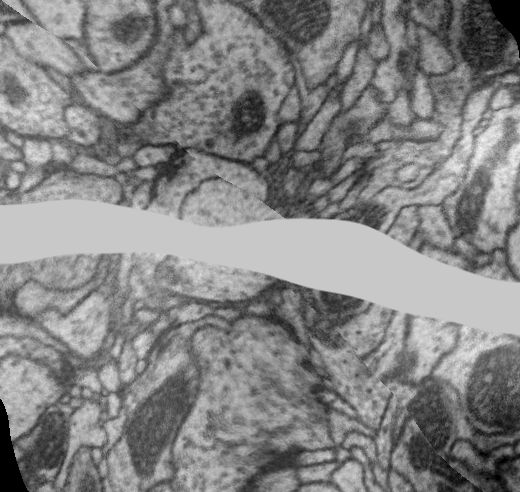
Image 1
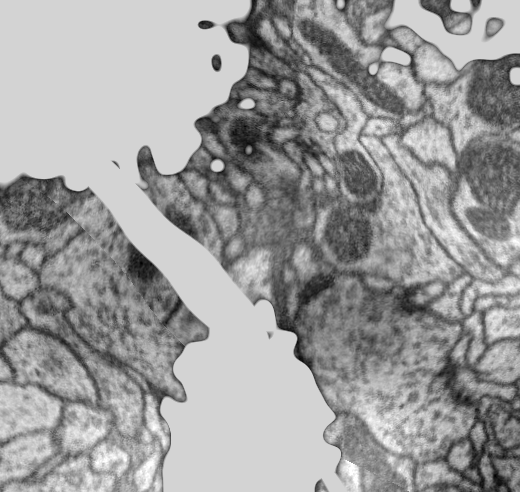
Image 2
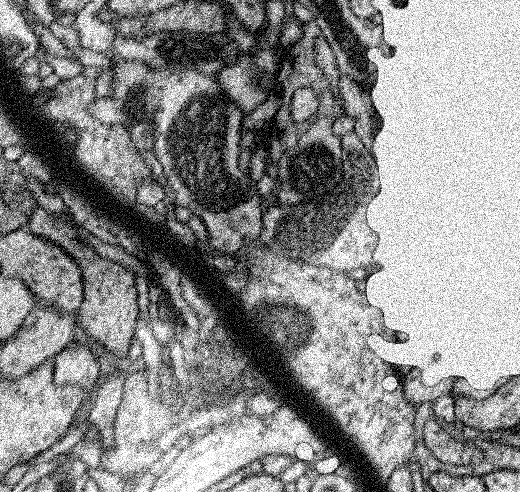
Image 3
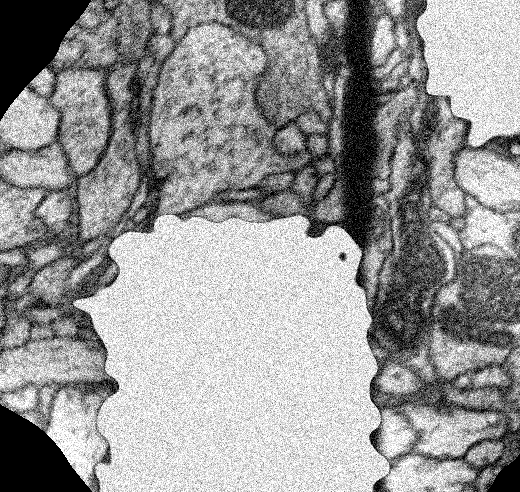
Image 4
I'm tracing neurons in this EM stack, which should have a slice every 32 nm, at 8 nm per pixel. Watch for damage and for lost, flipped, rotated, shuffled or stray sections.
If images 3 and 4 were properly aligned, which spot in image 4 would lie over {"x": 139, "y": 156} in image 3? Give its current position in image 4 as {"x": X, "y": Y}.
{"x": 321, "y": 80}

